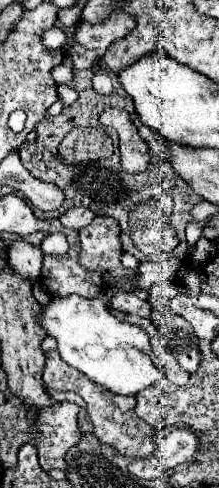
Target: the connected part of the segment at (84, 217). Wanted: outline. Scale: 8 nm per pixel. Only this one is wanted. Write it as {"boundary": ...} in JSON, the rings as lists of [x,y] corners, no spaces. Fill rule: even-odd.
{"boundary":[[[72,207],[68,209],[62,217],[60,217],[60,223],[62,227],[70,227],[70,229],[76,229],[80,231],[82,227],[86,227],[90,221],[94,219],[94,213],[86,207]]]}

